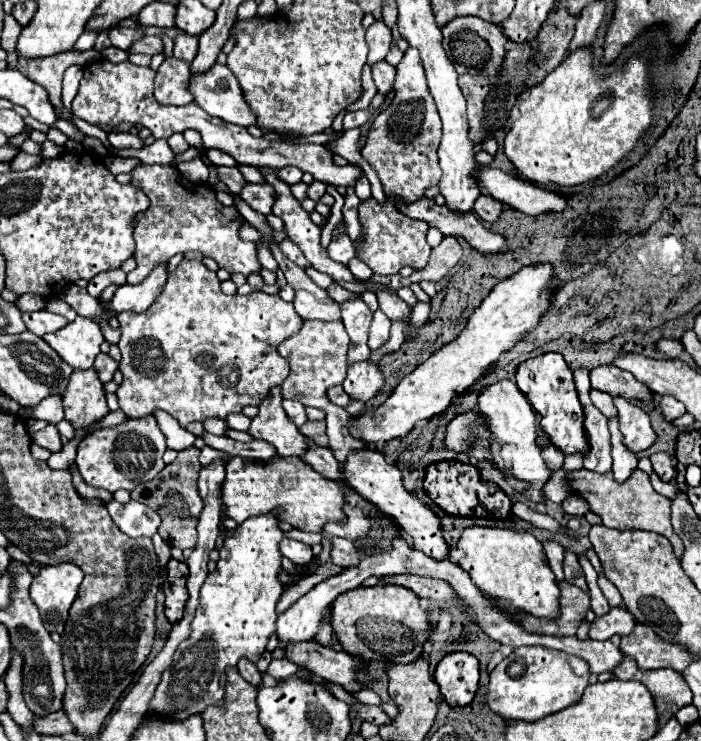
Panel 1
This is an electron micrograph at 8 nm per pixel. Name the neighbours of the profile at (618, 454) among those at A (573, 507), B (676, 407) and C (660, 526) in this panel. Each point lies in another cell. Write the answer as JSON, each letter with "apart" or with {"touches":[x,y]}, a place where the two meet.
{"A":"apart","B":"apart","C":{"touches":[625,480]}}

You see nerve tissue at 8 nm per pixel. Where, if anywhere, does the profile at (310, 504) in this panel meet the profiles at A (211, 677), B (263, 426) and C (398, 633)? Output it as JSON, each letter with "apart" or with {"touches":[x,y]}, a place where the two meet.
{"A":{"touches":[265,513]},"B":{"touches":[287,456]},"C":"apart"}

